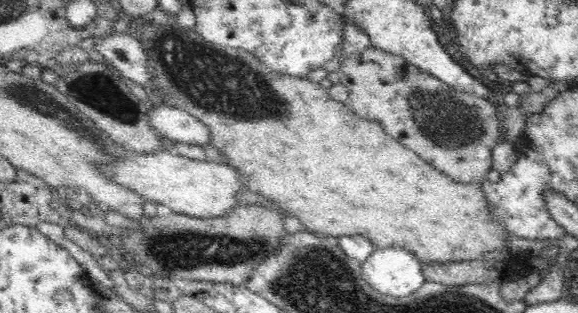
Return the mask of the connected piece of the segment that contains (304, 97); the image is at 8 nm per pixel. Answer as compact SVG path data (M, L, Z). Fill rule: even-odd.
M129 20L129 27L135 28L138 41L145 51L149 52L149 69L151 69L152 84L160 88L159 98L163 104L179 108L193 114L207 126L211 135L210 146L222 152L221 161L234 168L240 175L240 183L248 190L261 194L271 201L271 207L281 211L285 215L296 216L306 230L310 233L329 235L332 237L361 235L367 237L376 249L399 246L414 253L422 263L461 262L468 260L485 259L489 251L505 251L512 254L507 248L505 237L511 235L501 228L500 222L492 218L492 210L488 210L488 202L484 197L484 190L481 182L455 182L446 174L433 168L425 162L416 152L409 150L404 144L397 142L392 136L385 135L380 122L369 122L359 118L344 102L335 101L329 97L328 89L320 83L312 82L307 77L292 77L279 74L270 70L263 62L259 61L253 54L237 48L219 46L203 39L196 31L183 30L177 23L165 24L164 26L155 22L146 23L141 20ZM257 108L267 108L267 120L257 122L255 116L259 116Z

